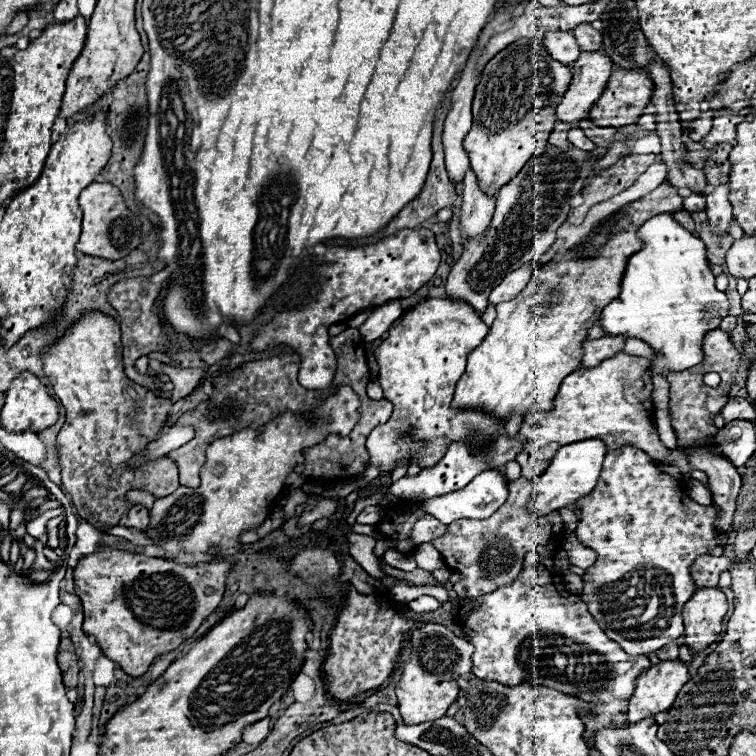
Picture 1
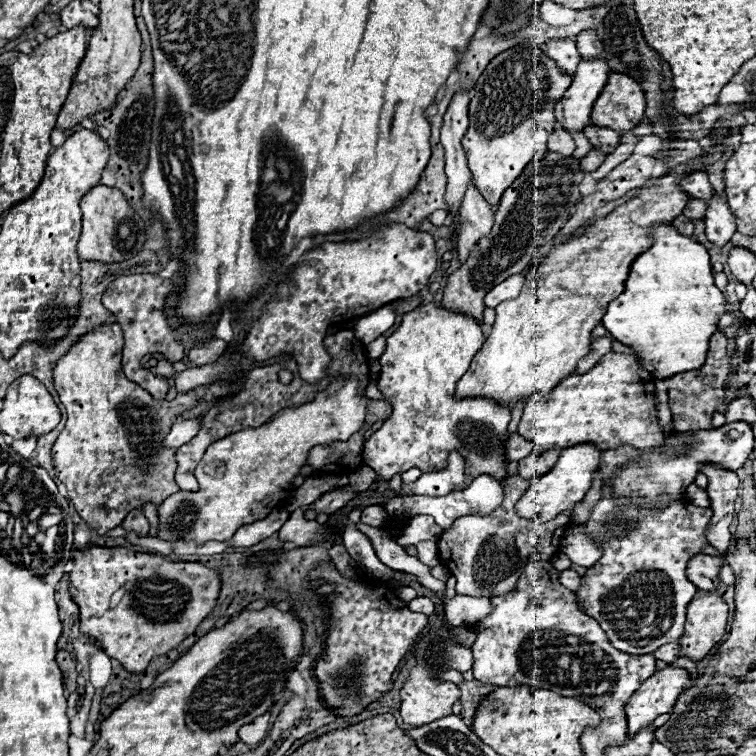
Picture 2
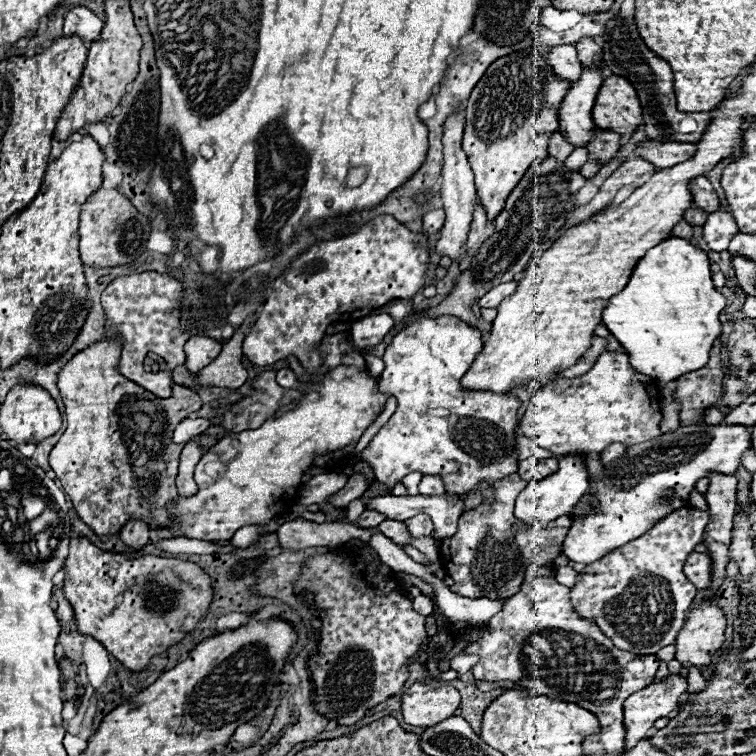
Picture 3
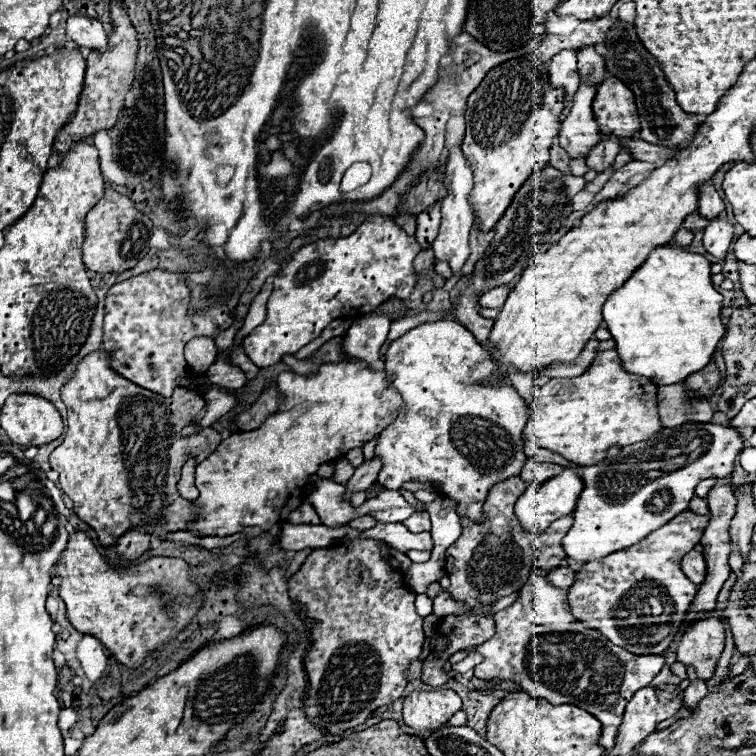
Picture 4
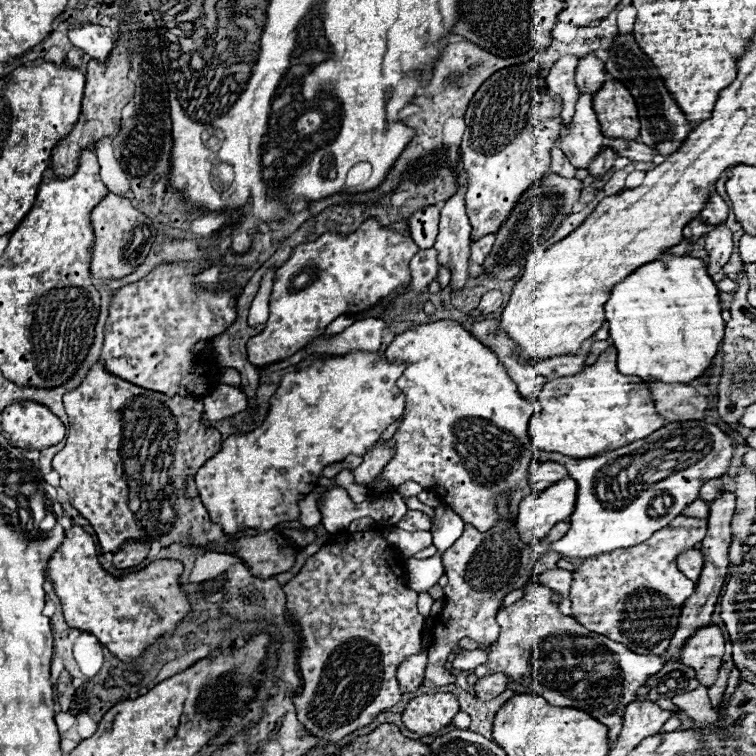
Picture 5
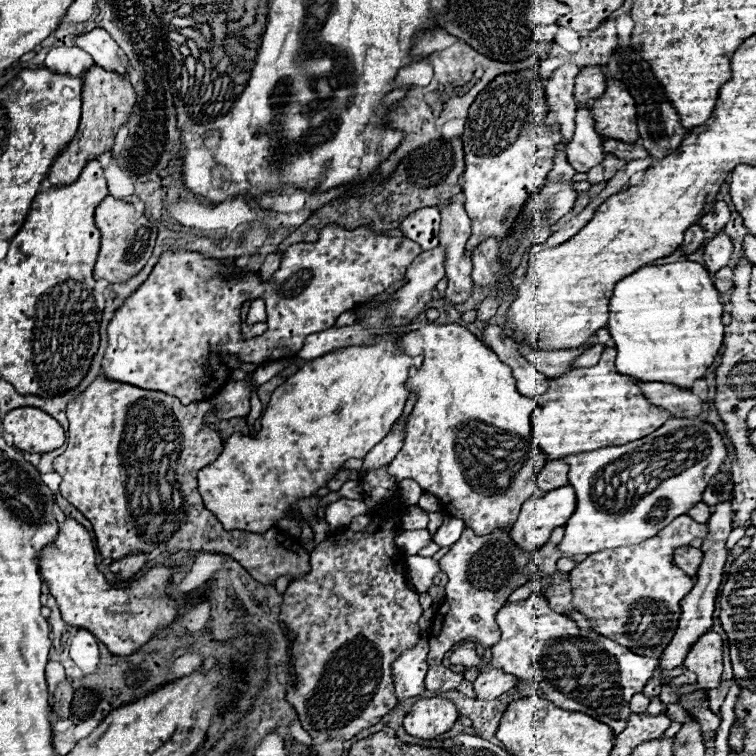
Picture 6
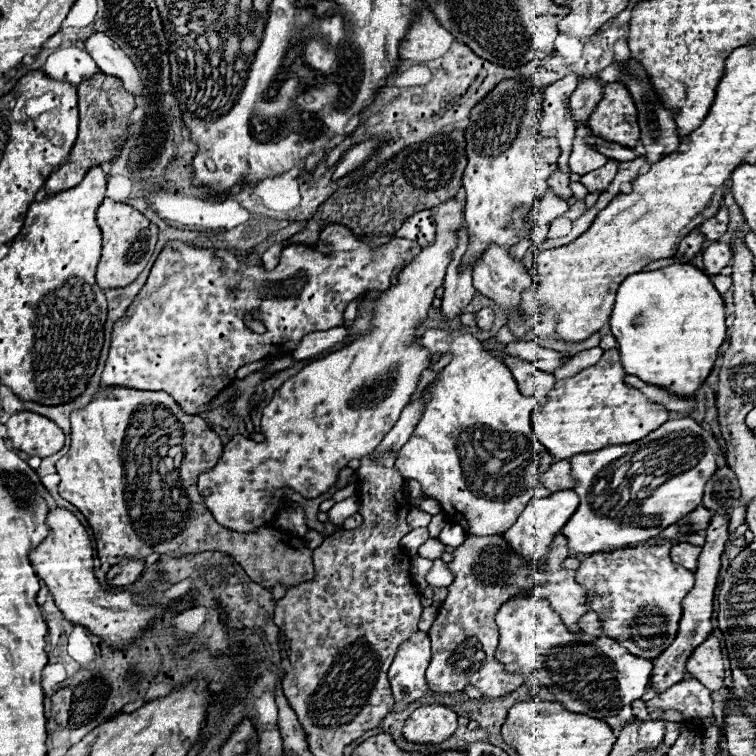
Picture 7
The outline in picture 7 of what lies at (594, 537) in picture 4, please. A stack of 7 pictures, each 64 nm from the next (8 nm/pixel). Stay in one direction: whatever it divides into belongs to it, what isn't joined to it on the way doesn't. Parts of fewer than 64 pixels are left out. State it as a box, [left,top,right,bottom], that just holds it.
[562,418,720,554]

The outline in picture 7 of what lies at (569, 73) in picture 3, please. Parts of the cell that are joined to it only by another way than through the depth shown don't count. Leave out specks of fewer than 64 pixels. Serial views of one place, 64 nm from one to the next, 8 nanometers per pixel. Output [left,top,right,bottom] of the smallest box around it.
[540,74,578,172]

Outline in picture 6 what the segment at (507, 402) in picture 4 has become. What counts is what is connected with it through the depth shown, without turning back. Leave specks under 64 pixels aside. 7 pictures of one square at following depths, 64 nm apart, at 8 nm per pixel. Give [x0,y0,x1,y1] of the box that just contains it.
[388,324,542,536]

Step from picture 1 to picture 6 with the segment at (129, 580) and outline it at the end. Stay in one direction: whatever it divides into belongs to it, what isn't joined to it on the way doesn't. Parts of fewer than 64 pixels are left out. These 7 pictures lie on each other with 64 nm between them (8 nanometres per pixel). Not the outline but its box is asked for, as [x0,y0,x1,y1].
[38,516,178,656]

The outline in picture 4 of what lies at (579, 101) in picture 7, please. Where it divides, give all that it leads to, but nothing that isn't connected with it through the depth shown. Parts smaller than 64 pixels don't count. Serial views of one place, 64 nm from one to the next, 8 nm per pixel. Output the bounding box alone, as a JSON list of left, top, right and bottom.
[578,46,604,84]

